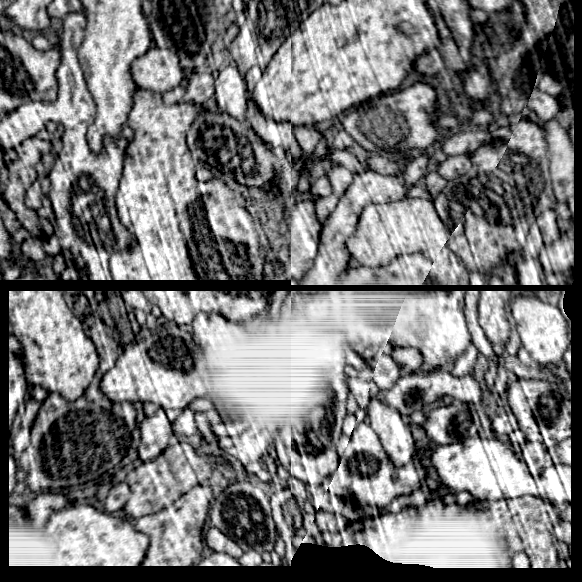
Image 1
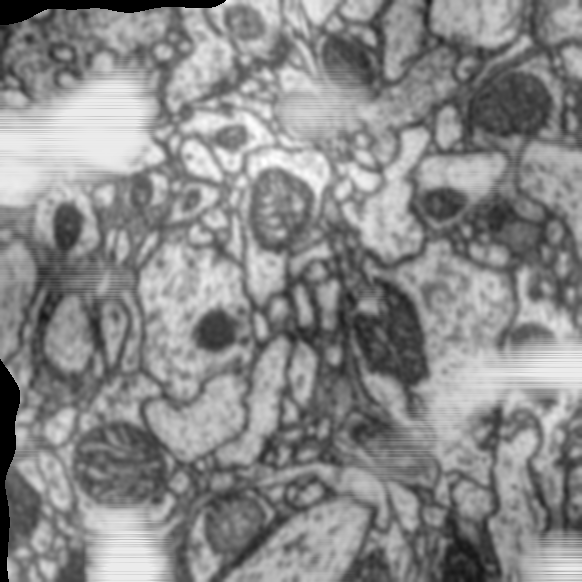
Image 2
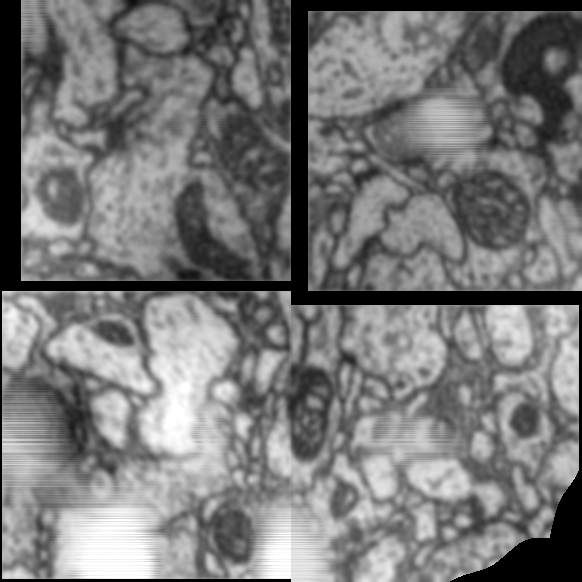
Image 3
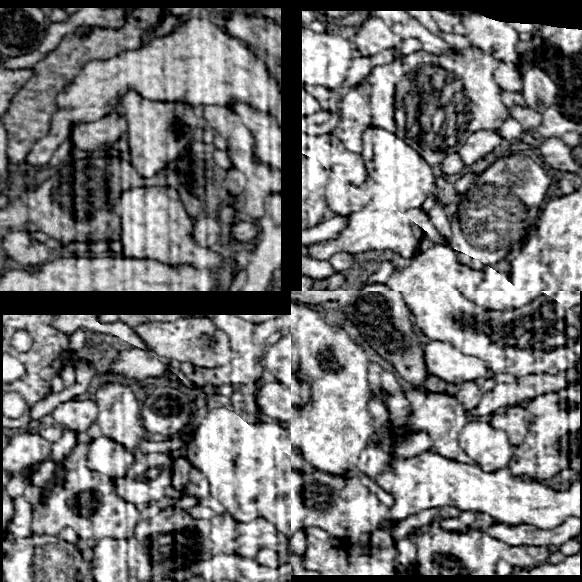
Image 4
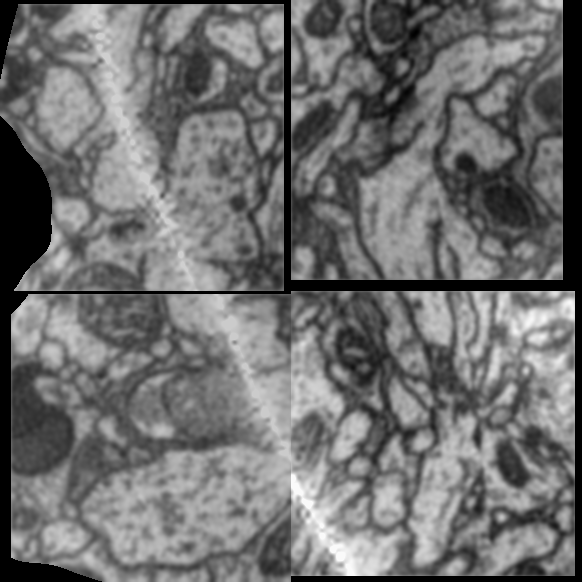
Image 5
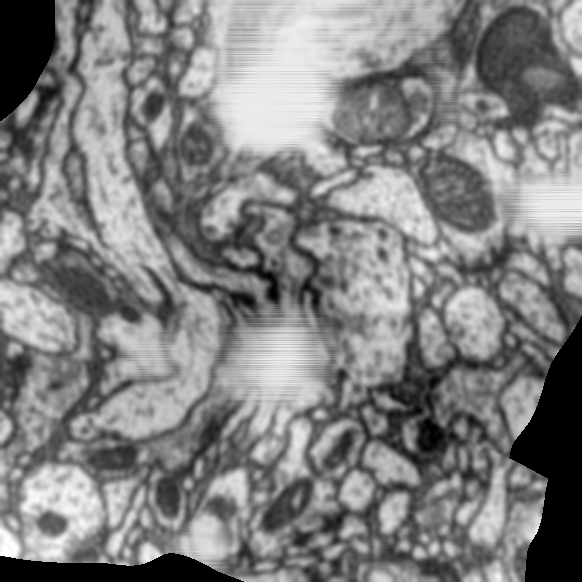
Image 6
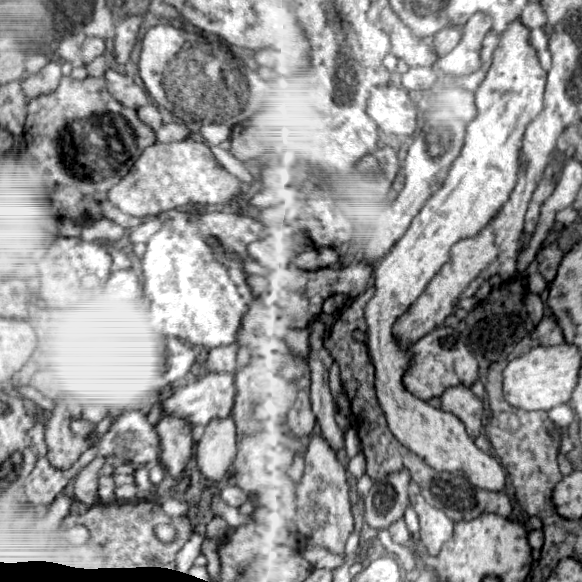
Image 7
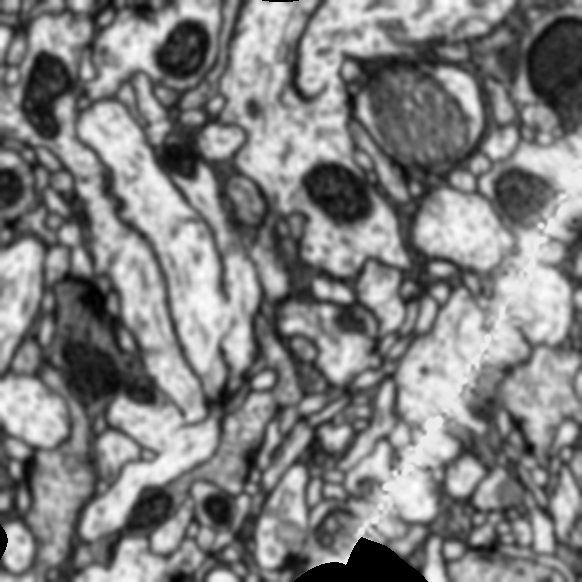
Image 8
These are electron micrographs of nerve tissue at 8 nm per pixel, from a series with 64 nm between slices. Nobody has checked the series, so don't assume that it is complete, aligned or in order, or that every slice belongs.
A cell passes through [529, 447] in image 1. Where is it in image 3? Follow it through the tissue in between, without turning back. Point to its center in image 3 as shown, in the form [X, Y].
[531, 501]

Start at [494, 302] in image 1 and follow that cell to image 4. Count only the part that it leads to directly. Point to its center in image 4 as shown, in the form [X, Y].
[281, 403]

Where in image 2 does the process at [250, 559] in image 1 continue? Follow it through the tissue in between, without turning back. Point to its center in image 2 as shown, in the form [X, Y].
[335, 23]

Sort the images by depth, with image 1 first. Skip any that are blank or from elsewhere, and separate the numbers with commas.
1, 2, 3, 4, 5, 6, 7, 8

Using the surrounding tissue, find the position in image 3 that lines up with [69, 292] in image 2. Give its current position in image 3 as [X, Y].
[516, 368]

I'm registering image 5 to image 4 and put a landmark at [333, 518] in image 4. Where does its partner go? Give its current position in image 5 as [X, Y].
[510, 358]

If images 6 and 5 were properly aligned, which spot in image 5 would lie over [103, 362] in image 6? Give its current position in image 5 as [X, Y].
[511, 119]

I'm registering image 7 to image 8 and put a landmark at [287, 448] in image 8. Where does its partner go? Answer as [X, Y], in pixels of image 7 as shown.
[327, 406]

